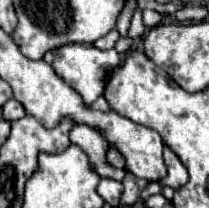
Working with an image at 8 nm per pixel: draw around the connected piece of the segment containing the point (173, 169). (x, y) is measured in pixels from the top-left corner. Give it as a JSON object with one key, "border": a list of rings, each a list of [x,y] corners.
{"border":[[[165,146],[163,156],[165,156],[167,174],[165,174],[165,178],[159,180],[159,184],[161,184],[161,186],[169,186],[169,188],[173,188],[173,190],[177,190],[177,188],[181,188],[183,184],[187,184],[189,174],[187,174],[187,168],[185,168],[185,166],[181,164],[181,160],[177,158],[177,154],[171,152],[171,148]]]}

